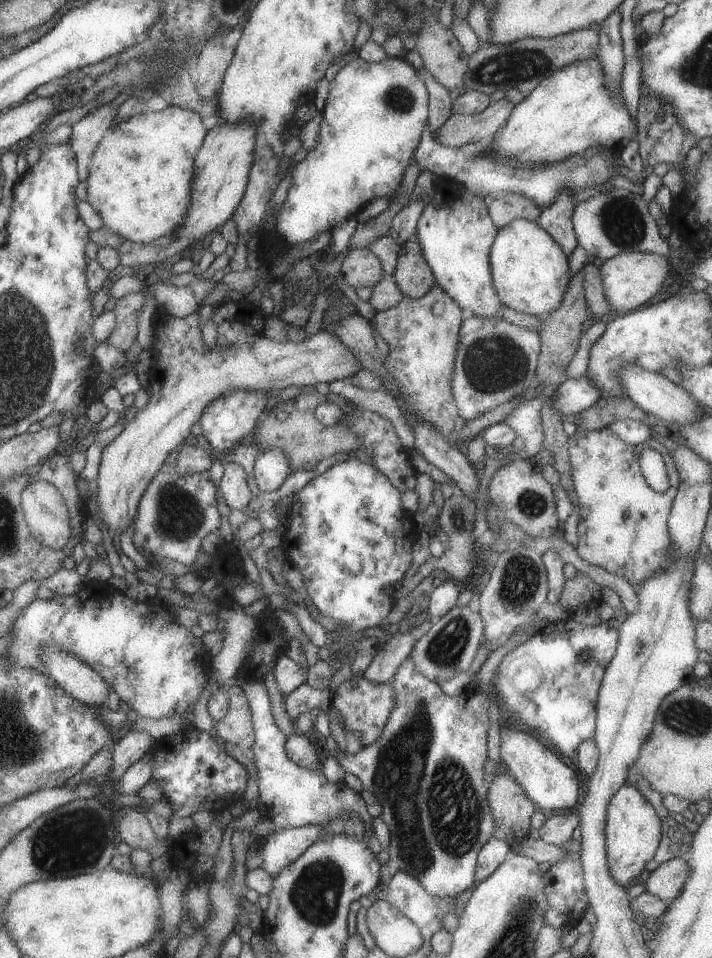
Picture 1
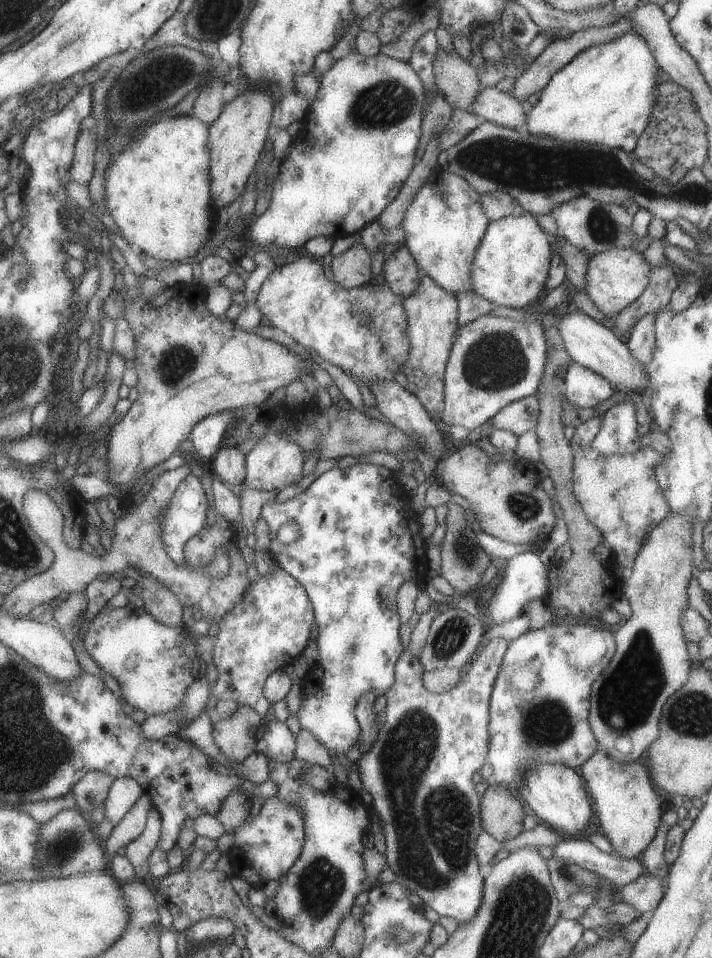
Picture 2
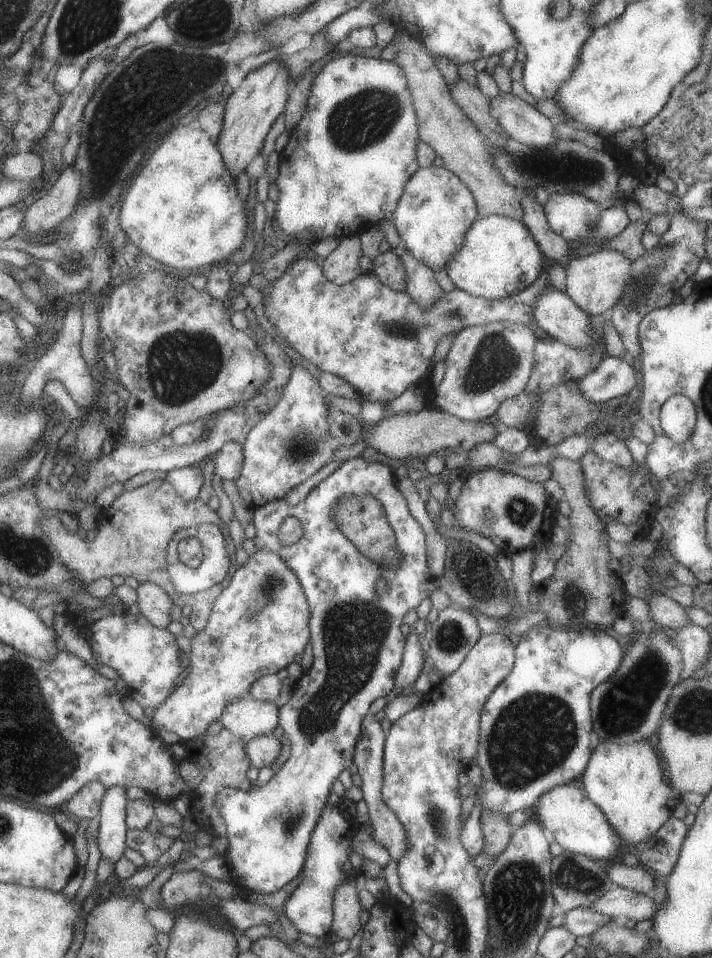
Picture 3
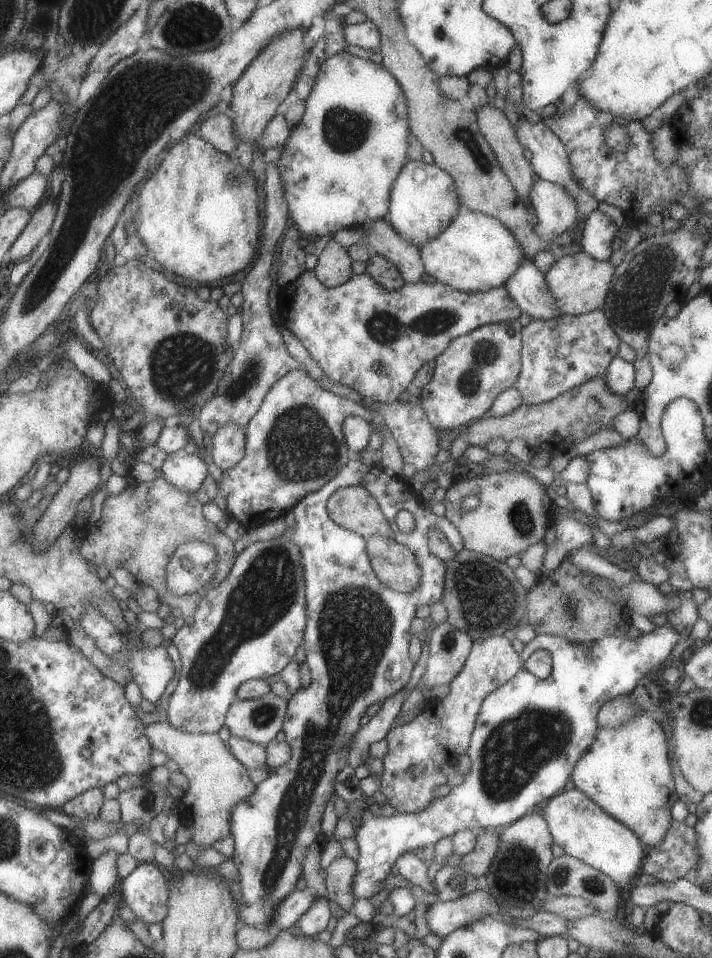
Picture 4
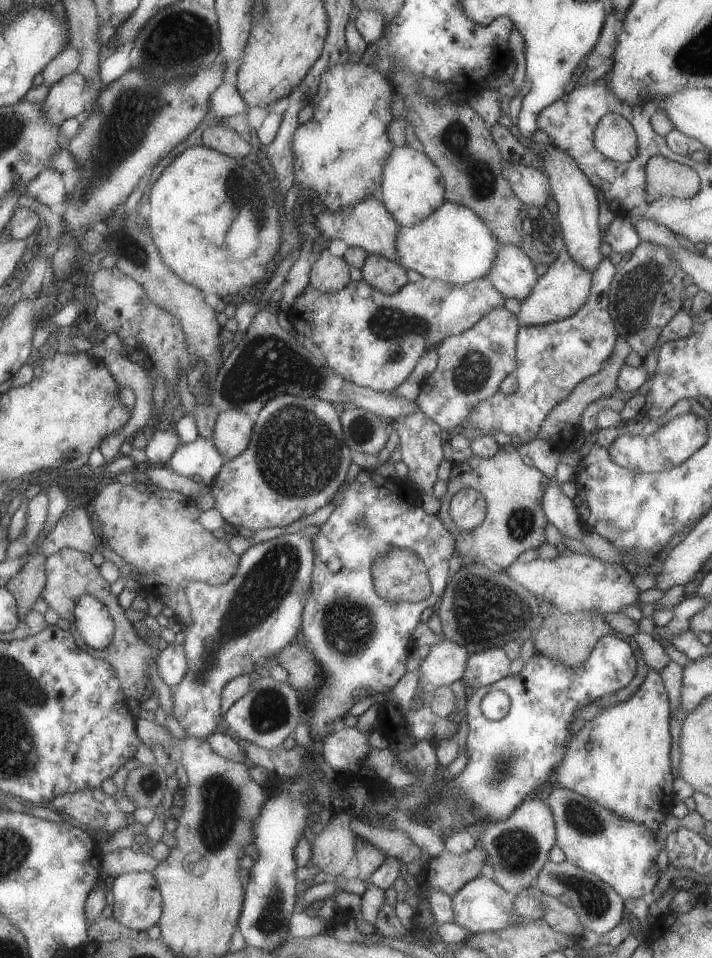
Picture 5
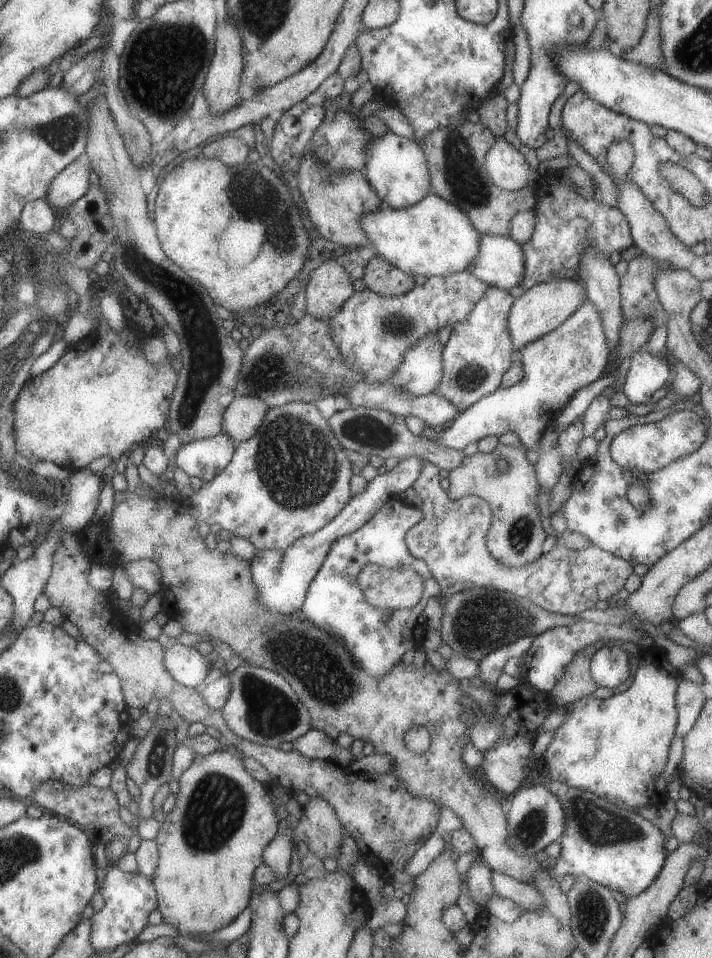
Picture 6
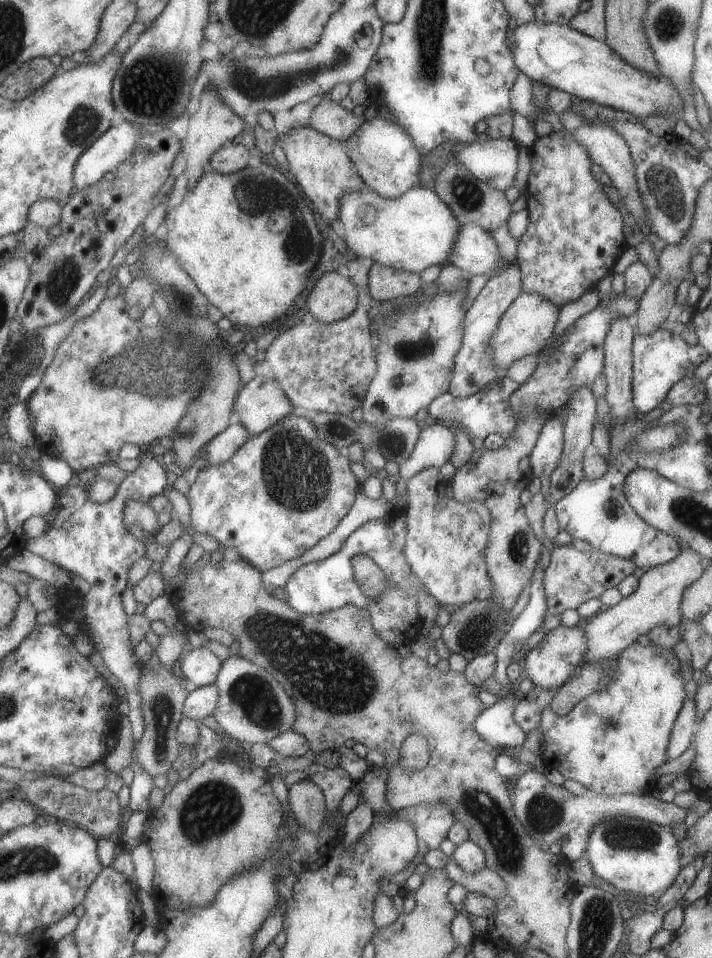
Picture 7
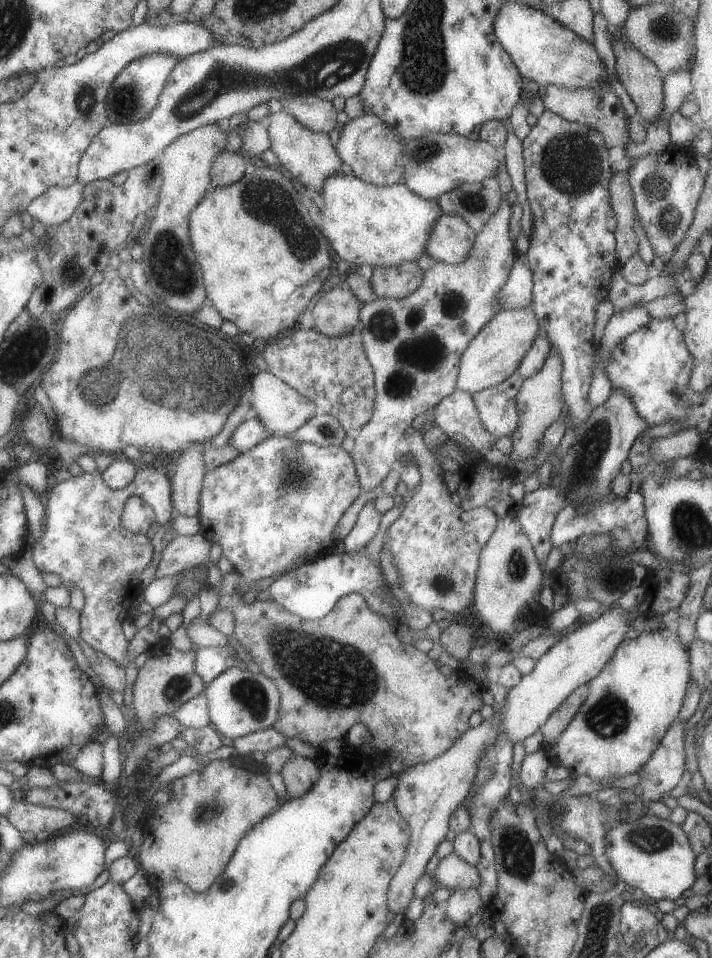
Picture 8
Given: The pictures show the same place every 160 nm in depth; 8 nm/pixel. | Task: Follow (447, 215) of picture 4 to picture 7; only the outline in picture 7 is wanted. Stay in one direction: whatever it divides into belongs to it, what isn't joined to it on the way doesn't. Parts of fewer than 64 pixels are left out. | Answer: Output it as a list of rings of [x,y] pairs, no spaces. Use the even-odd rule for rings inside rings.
[[[376,117],[364,120],[362,125],[347,140],[351,159],[365,186],[383,198],[398,199],[410,188],[420,186],[420,168],[423,156],[416,149],[404,128],[393,121]]]

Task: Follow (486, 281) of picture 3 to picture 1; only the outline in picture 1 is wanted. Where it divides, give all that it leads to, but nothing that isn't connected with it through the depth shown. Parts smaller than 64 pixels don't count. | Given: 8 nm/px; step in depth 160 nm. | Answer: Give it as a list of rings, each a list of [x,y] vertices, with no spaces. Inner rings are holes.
[[[525,219],[512,220],[497,229],[489,249],[492,285],[502,306],[521,314],[547,316],[559,308],[570,278],[569,260],[556,240],[536,222]]]

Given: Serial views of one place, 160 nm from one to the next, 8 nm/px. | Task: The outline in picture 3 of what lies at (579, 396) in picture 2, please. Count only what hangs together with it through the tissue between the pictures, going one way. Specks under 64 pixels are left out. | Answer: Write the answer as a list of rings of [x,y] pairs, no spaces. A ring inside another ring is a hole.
[[[603,357],[595,368],[575,381],[577,390],[592,403],[629,394],[635,386],[633,367],[620,357]]]

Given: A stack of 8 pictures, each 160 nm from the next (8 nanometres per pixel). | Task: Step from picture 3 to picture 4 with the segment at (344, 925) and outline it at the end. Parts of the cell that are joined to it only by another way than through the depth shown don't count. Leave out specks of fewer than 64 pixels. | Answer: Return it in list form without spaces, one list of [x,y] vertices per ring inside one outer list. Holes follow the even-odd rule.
[[[343,855],[328,864],[322,876],[327,889],[327,899],[335,902],[343,913],[348,913],[355,902],[352,895],[352,880],[356,871],[356,862]]]

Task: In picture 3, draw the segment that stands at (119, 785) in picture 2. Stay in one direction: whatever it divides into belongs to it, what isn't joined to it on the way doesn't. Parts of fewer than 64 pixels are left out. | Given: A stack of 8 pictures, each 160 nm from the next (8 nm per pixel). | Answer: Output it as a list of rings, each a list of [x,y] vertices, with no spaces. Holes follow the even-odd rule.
[[[113,785],[105,789],[100,802],[96,843],[101,857],[113,864],[126,848],[124,838],[127,828],[124,818],[128,800],[126,788]]]

